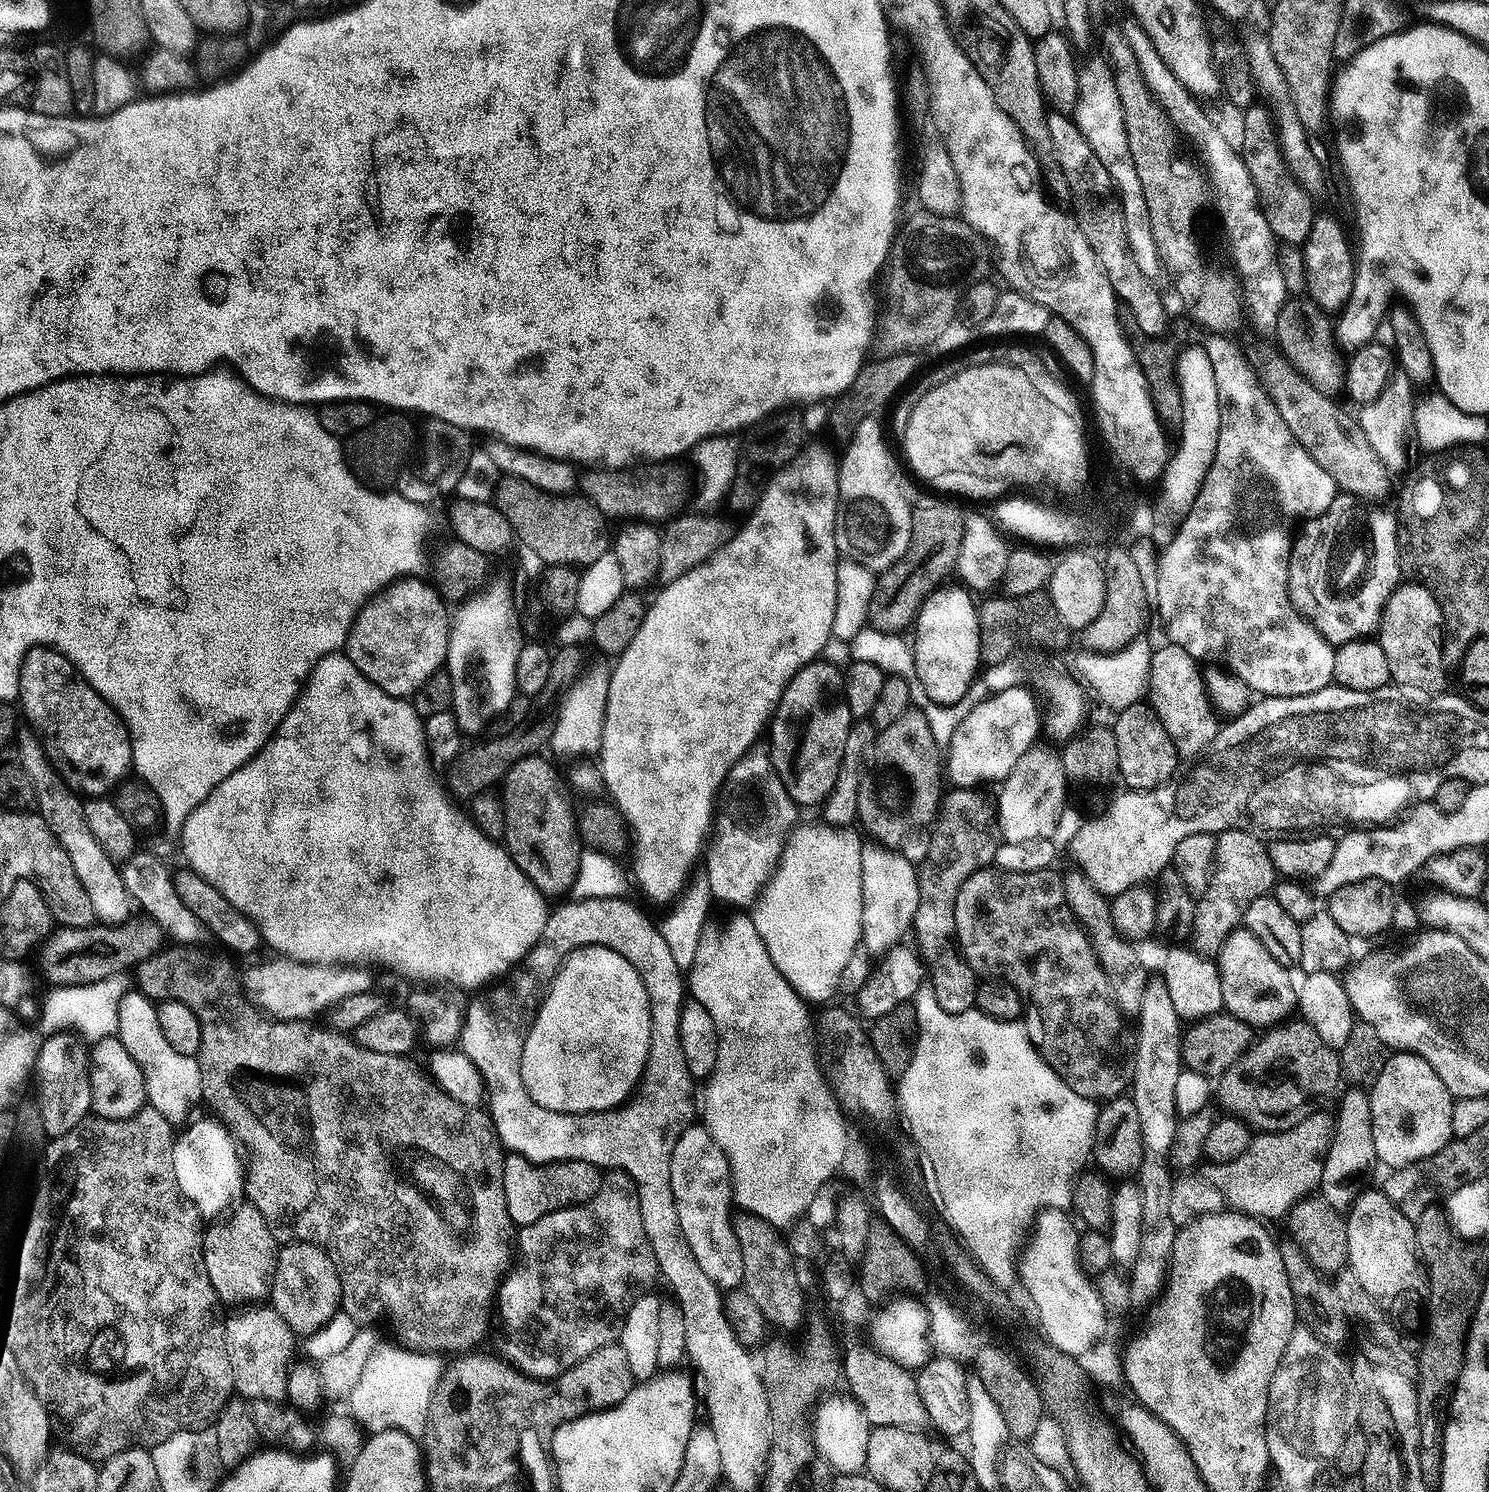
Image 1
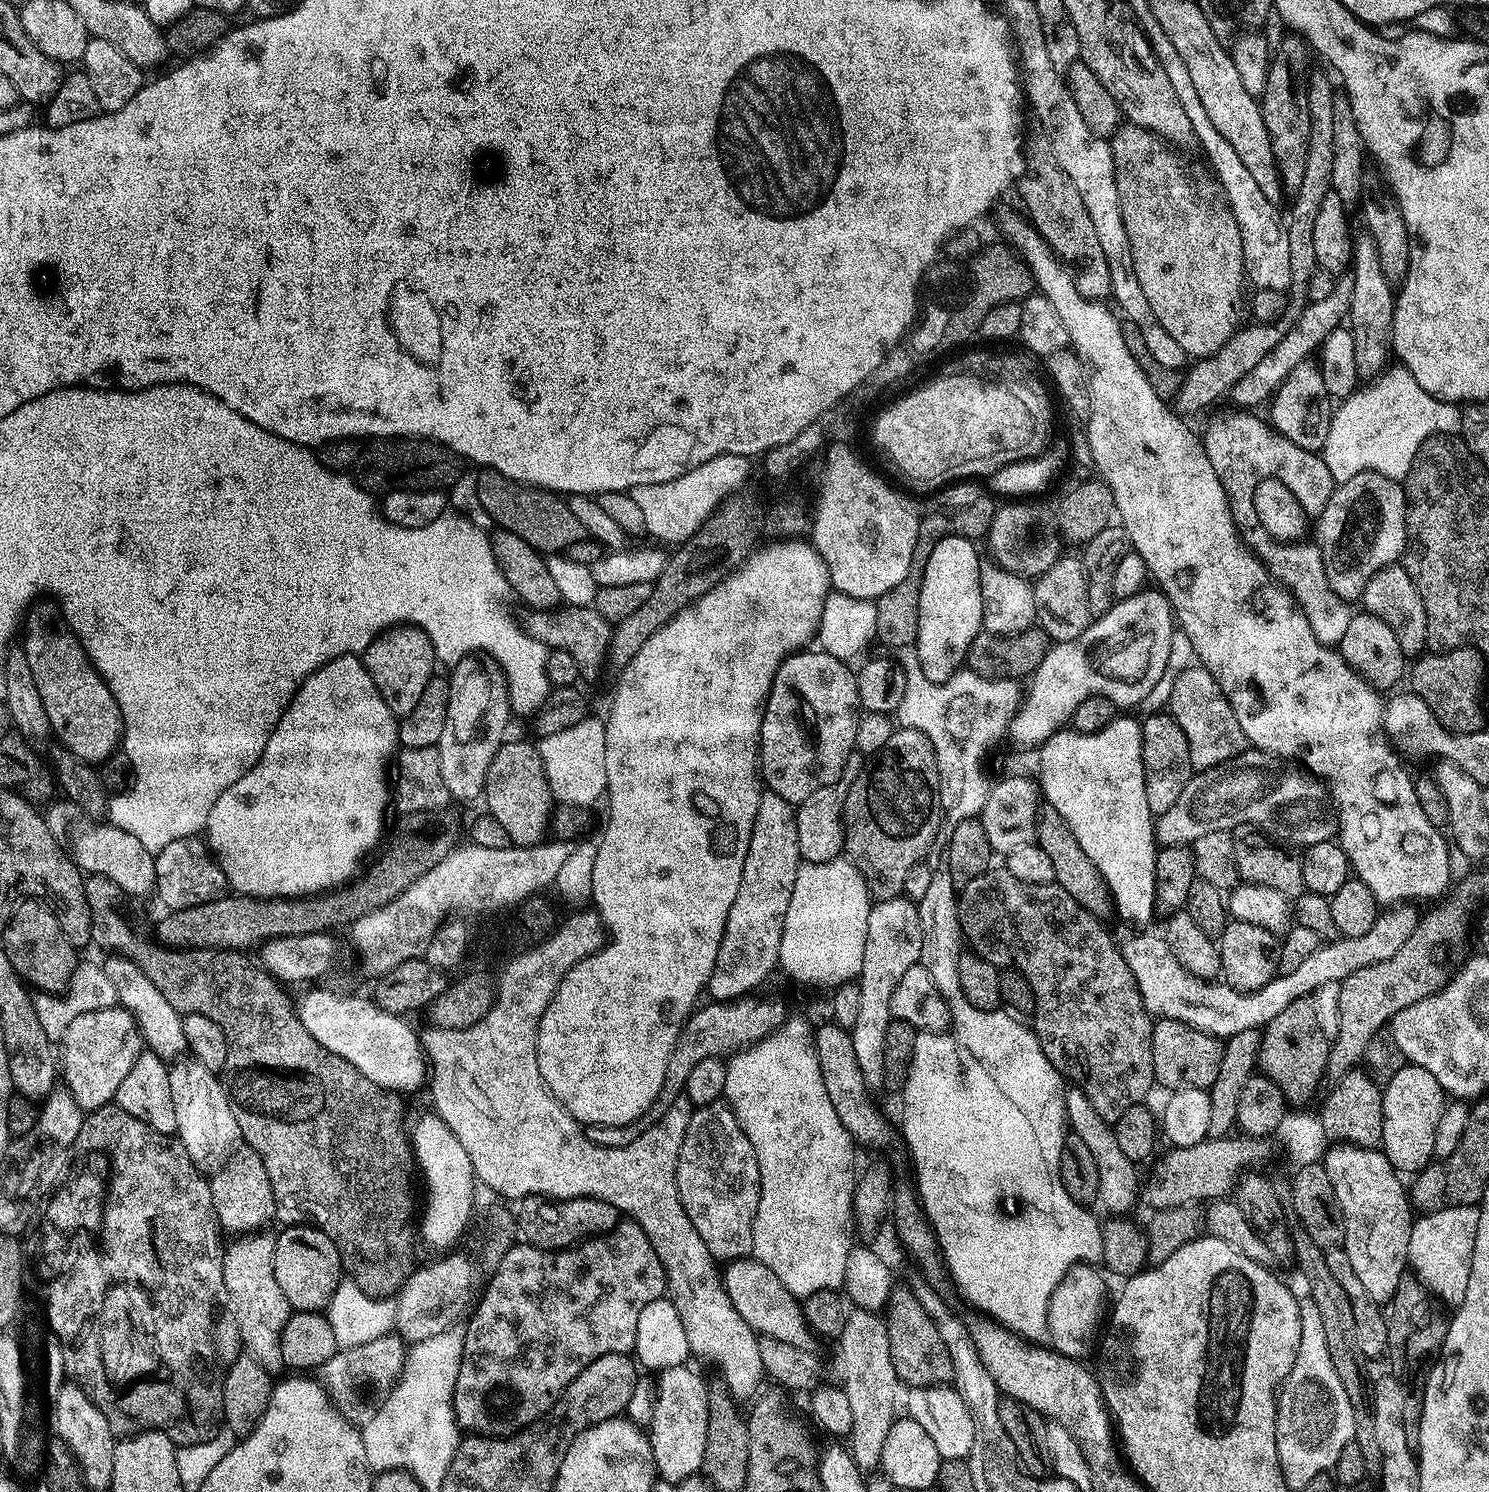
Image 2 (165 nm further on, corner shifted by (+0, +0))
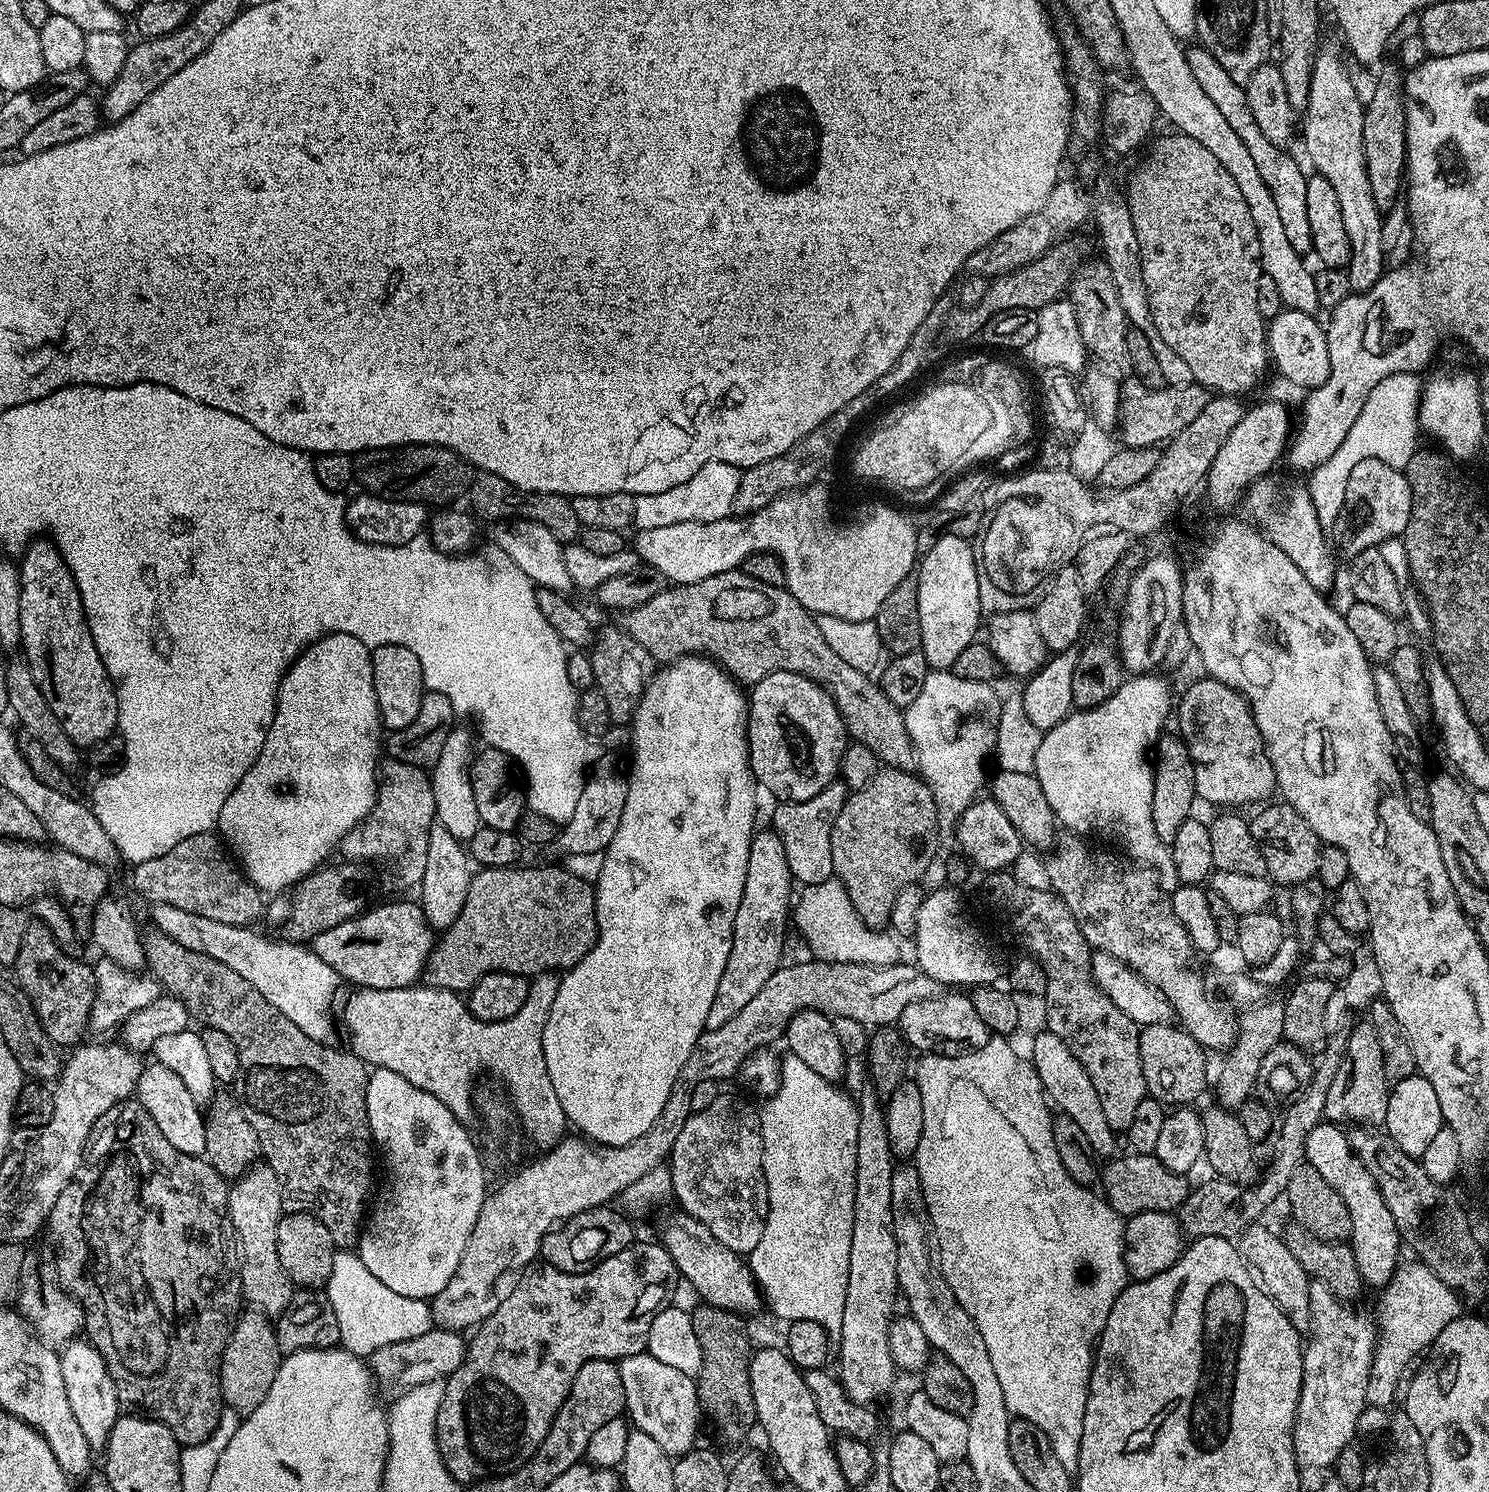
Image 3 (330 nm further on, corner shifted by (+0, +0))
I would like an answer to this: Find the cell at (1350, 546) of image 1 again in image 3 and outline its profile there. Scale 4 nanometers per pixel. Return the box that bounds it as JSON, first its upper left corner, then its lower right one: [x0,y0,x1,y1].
[1330,457,1412,558]

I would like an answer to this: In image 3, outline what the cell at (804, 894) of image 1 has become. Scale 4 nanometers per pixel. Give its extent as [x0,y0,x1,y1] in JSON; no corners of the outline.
[794,879,901,966]

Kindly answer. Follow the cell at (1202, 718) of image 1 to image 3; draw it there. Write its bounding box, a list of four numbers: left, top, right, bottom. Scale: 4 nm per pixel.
[1178,678,1277,804]

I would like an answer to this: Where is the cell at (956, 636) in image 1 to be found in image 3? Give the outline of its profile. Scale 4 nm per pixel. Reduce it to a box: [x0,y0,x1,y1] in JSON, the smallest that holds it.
[915,536,982,669]

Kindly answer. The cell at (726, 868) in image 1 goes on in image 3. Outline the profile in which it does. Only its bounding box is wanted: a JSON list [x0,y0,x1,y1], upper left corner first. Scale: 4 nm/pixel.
[706,830,794,1029]

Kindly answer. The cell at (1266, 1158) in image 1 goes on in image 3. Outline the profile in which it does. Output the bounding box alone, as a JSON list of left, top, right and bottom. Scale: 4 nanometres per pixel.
[1102,1154,1190,1218]

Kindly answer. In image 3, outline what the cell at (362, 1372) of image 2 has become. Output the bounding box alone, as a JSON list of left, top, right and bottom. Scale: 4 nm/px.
[370,1326,466,1402]

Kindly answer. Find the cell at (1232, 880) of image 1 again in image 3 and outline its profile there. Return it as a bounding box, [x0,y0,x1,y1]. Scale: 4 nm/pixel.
[1251,802,1322,886]

